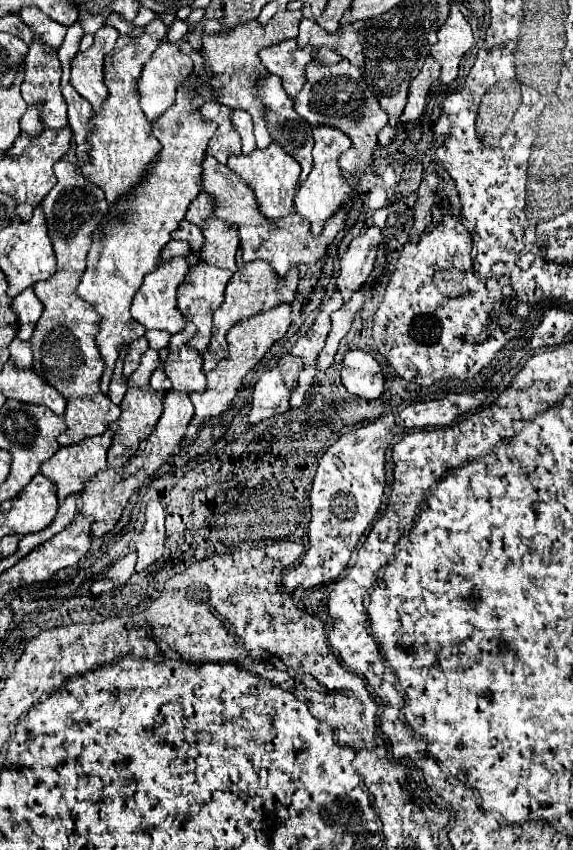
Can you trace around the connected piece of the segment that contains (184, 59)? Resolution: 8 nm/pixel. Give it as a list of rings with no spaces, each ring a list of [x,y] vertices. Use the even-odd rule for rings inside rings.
[[[162,41],[158,45],[158,49],[152,53],[152,59],[144,65],[142,69],[142,77],[138,81],[138,91],[140,91],[140,105],[142,105],[142,111],[144,115],[154,121],[162,115],[164,109],[168,109],[172,103],[174,103],[174,95],[176,95],[176,89],[178,85],[192,75],[192,59],[188,55],[182,55],[178,45],[176,43],[168,43],[168,41]]]

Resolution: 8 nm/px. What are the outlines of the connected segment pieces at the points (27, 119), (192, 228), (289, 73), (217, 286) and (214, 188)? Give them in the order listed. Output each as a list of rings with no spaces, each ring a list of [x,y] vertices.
[[[38,105],[28,107],[28,111],[24,113],[24,117],[22,117],[22,121],[20,121],[22,131],[30,133],[30,137],[36,137],[36,133],[42,133],[42,129],[44,129],[44,125],[42,125],[42,121],[40,121],[40,117],[38,117],[38,115],[40,115],[38,109],[40,109]]]
[[[184,219],[184,221],[180,223],[180,227],[172,233],[172,239],[184,239],[184,241],[188,241],[192,253],[198,253],[200,247],[202,247],[202,243],[204,243],[202,231],[200,231],[196,225],[188,223],[186,219]]]
[[[286,39],[278,45],[270,45],[258,53],[262,65],[278,75],[288,95],[296,95],[306,81],[306,65],[310,63],[312,47],[298,47],[296,39]]]
[[[200,263],[194,269],[190,269],[190,273],[184,279],[184,283],[178,287],[178,303],[176,303],[176,307],[180,309],[180,313],[184,317],[188,317],[198,327],[194,337],[188,341],[188,345],[192,349],[196,349],[196,351],[204,351],[206,345],[210,343],[212,313],[220,307],[222,297],[224,297],[224,289],[226,289],[226,283],[228,283],[230,277],[232,277],[232,271],[228,271],[228,269],[220,269],[220,267]]]
[[[206,155],[202,163],[202,189],[214,199],[216,209],[214,215],[218,219],[224,219],[228,223],[238,225],[238,235],[240,235],[240,245],[244,251],[244,261],[254,261],[254,259],[264,259],[268,261],[278,275],[286,275],[286,271],[292,265],[314,265],[318,257],[326,251],[326,247],[332,243],[336,233],[344,229],[346,225],[346,213],[334,213],[330,221],[326,221],[322,233],[314,237],[310,233],[310,223],[304,217],[298,217],[298,213],[290,213],[290,217],[280,217],[278,221],[266,221],[262,213],[258,213],[258,201],[254,201],[252,189],[238,179],[236,173],[232,173],[226,165],[218,163],[214,157]]]

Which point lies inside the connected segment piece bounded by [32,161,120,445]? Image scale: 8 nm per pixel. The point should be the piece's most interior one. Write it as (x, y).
(65, 352)

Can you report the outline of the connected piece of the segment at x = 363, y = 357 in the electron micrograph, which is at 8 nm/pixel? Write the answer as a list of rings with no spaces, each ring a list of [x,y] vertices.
[[[348,351],[342,361],[340,379],[348,393],[364,399],[378,399],[384,391],[382,369],[368,351]]]

